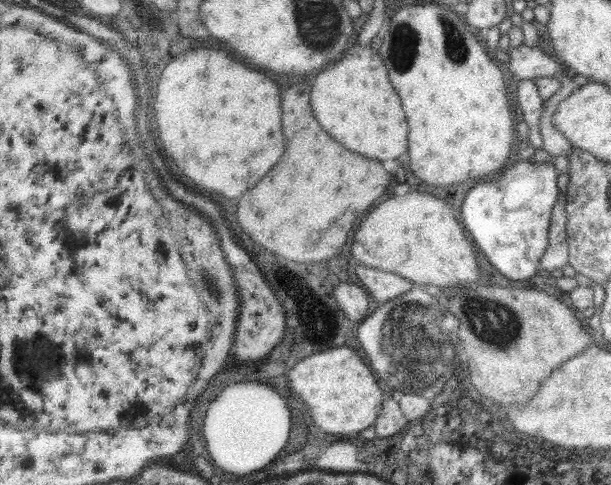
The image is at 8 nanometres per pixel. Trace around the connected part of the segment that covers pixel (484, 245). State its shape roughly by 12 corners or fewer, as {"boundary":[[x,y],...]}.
{"boundary":[[553,155],[514,158],[459,214],[509,280],[537,271],[560,193]]}

